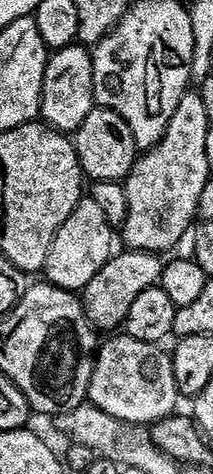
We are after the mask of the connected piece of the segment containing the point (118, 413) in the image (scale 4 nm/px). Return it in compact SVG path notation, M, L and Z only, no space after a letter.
M124 333L106 339L109 340L100 344L95 356L88 402L121 422L134 424L152 425L174 414L182 394L179 385L175 385L172 354L164 351L164 346L135 341L135 337Z

